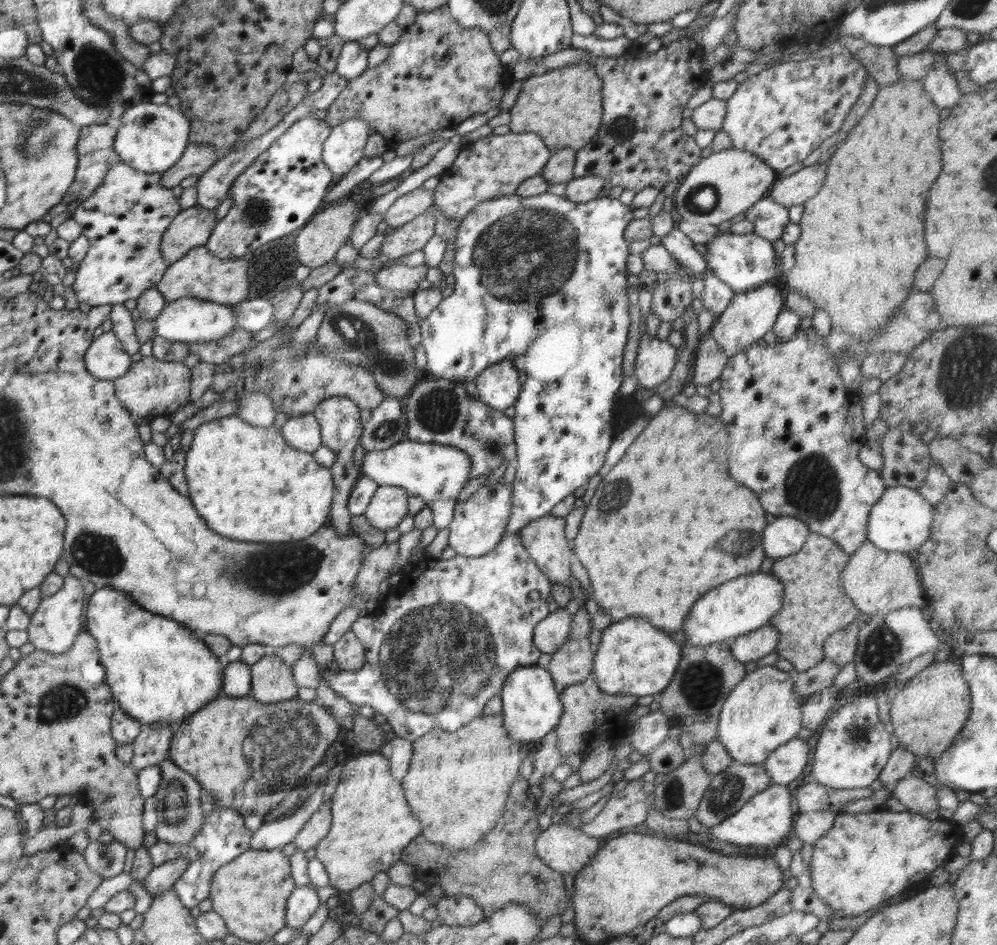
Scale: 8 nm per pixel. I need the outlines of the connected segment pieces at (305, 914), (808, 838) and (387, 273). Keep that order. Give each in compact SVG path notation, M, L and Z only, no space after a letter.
M296 887L286 904L286 927L299 929L318 911L320 898L317 887Z
M816 811L800 813L795 819L792 834L804 843L813 845L821 836L832 828L836 813L832 811Z
M397 263L378 270L375 273L375 281L384 289L415 292L420 281L426 278L427 271L426 263L416 267Z

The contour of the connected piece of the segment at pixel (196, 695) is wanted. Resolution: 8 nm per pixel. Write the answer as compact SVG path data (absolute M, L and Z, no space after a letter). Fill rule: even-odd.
M109 586L92 594L87 608L88 631L98 642L118 708L142 725L161 724L178 729L195 712L223 693L224 666L191 628L144 610L125 592Z

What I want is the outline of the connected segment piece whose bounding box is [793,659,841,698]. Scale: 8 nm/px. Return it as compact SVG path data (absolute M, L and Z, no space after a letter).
M824 659L816 666L797 673L794 686L795 693L802 698L819 693L834 684L834 679L841 671L841 666Z

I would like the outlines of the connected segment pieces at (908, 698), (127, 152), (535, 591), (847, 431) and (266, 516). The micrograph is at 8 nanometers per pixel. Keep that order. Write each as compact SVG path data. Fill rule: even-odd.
M951 660L935 661L920 674L906 683L906 688L900 690L894 699L891 699L890 720L893 726L892 737L895 747L913 752L918 758L934 757L942 754L953 744L954 737L962 730L964 723L971 713L971 698L968 683L962 678L962 670L956 662Z
M152 101L131 106L121 118L118 136L115 137L114 149L119 160L128 163L136 170L145 173L163 173L179 161L187 148L190 134L188 118L179 110L165 104Z
M517 534L504 535L492 552L479 557L456 555L450 560L427 557L418 566L426 567L420 568L420 572L414 570L410 574L410 578L406 578L402 585L399 584L385 589L384 595L379 599L375 610L364 617L358 617L353 623L351 631L365 646L364 659L366 659L366 662L364 662L364 666L352 672L333 672L328 670L328 667L324 670L324 680L328 682L328 686L332 690L343 696L352 706L363 706L365 704L371 706L376 712L386 717L386 722L390 724L396 736L408 739L411 743L426 734L430 729L441 728L448 732L454 732L476 717L480 717L488 700L501 694L502 685L513 670L524 666L537 665L541 652L534 644L533 632L536 625L551 613L546 598L551 594L552 582L540 572L528 551L522 546L520 537Z
M809 327L804 330L800 328L786 342L777 342L773 345L754 344L744 351L730 356L718 379L721 381L718 394L720 394L722 402L722 412L718 418L729 434L729 462L732 478L742 482L744 486L748 486L752 492L756 492L756 496L760 498L760 504L764 506L764 510L768 512L770 518L796 518L806 524L810 533L816 532L827 536L846 554L851 555L862 543L868 541L867 526L870 511L880 496L884 494L887 486L878 472L867 468L859 460L860 449L868 441L865 435L866 426L862 422L863 408L859 398L844 387L842 377L839 375L839 364L825 347L825 339L818 335L813 327Z
M231 415L198 427L190 449L185 453L188 497L210 530L232 540L274 543L302 540L325 527L333 503L332 471L316 463L312 453L290 447L280 429L254 427Z

